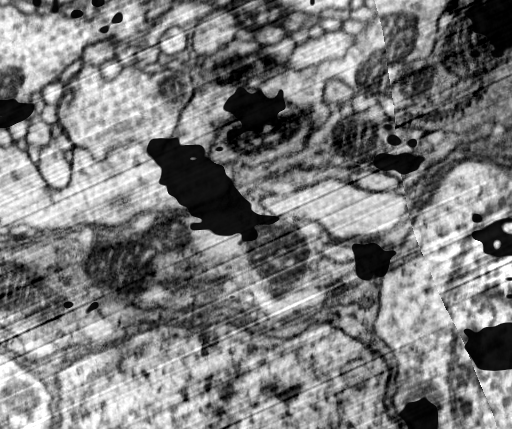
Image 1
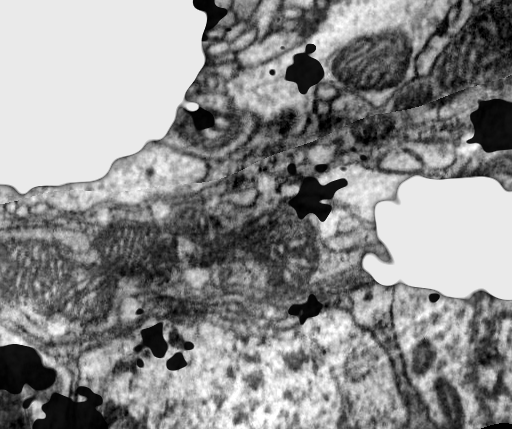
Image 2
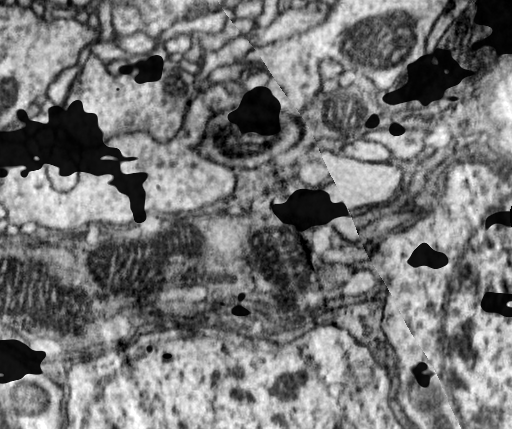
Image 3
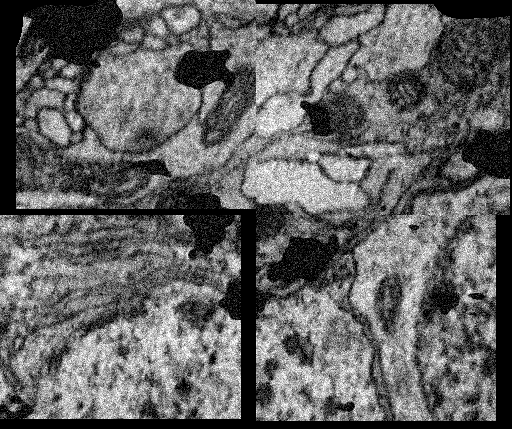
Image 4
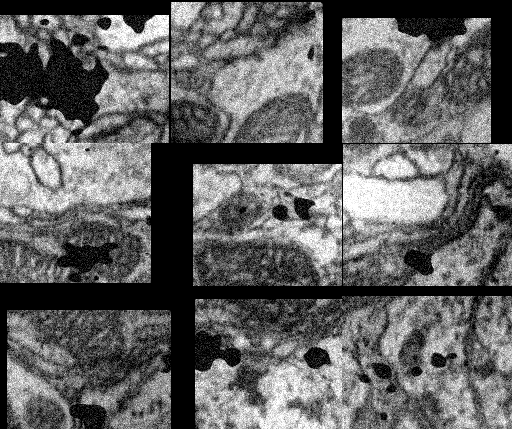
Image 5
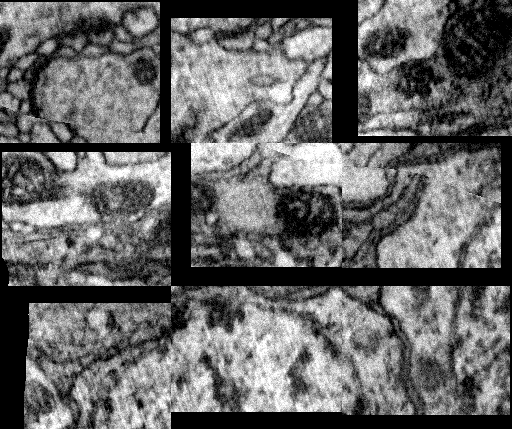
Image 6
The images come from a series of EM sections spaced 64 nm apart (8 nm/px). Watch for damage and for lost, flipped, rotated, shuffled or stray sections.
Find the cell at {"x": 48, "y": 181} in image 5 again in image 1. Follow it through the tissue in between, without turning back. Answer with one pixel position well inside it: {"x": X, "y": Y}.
{"x": 55, "y": 169}

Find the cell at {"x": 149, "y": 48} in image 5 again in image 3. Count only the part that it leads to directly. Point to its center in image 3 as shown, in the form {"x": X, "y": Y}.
{"x": 180, "y": 44}

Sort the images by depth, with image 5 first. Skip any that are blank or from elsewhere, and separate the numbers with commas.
5, 2, 3, 1, 6, 4

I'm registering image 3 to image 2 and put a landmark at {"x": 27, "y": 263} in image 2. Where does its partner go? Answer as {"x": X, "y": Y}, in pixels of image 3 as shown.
{"x": 20, "y": 282}

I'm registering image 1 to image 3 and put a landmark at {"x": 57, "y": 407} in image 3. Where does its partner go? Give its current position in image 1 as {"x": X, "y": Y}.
{"x": 53, "y": 407}

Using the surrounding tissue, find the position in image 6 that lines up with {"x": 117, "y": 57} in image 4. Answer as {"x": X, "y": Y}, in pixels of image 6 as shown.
{"x": 75, "y": 60}

